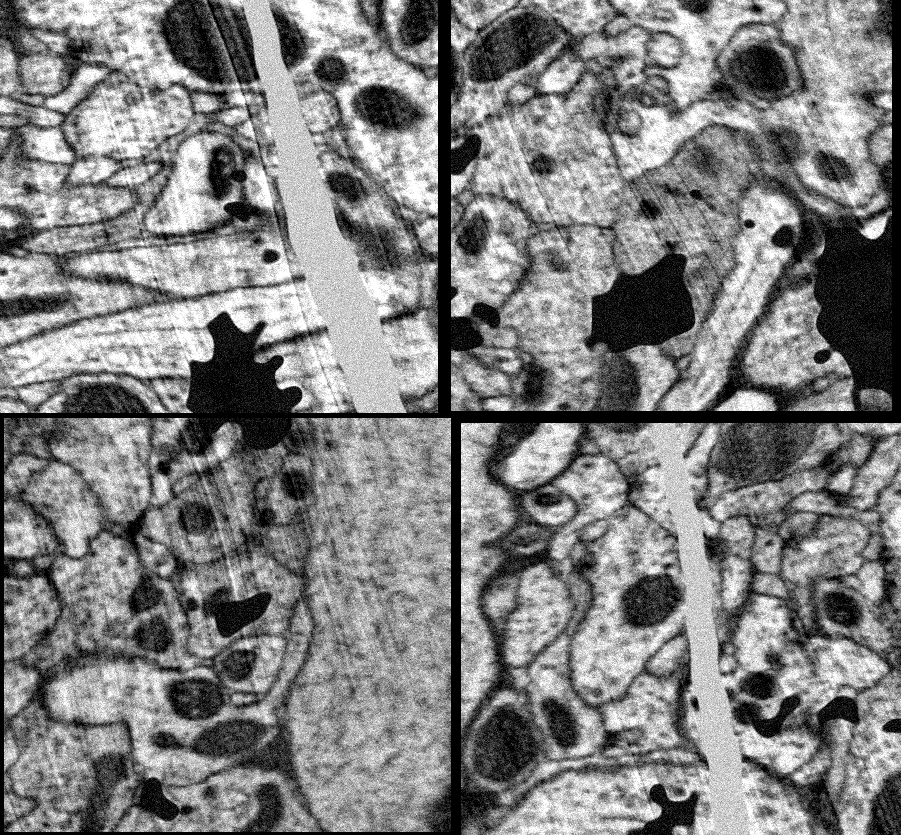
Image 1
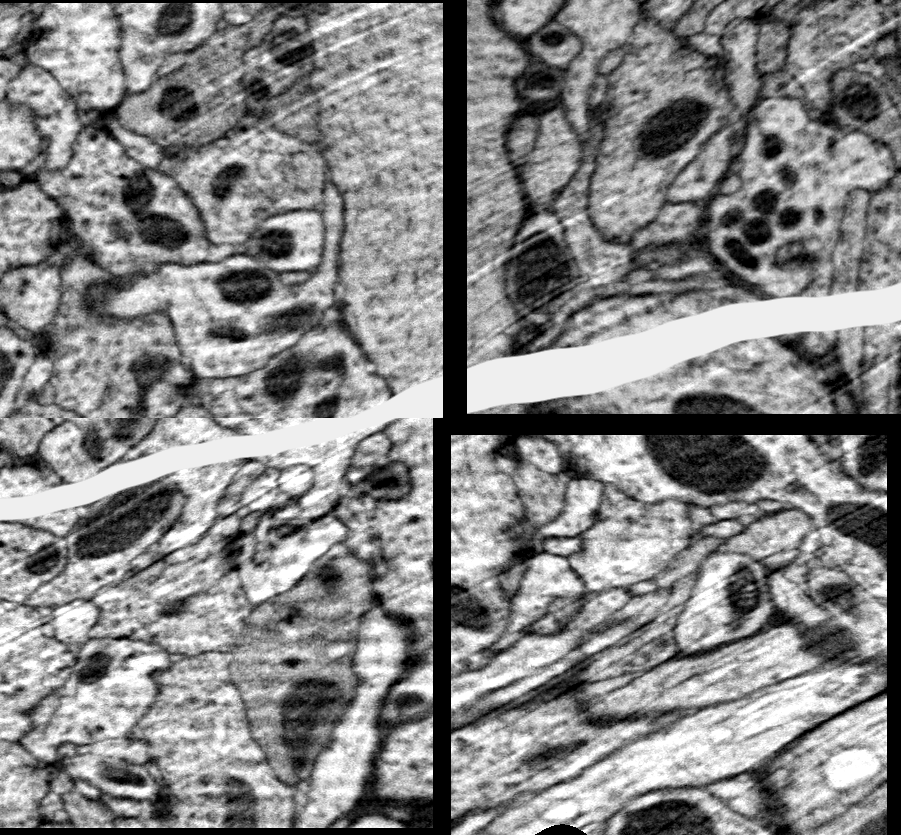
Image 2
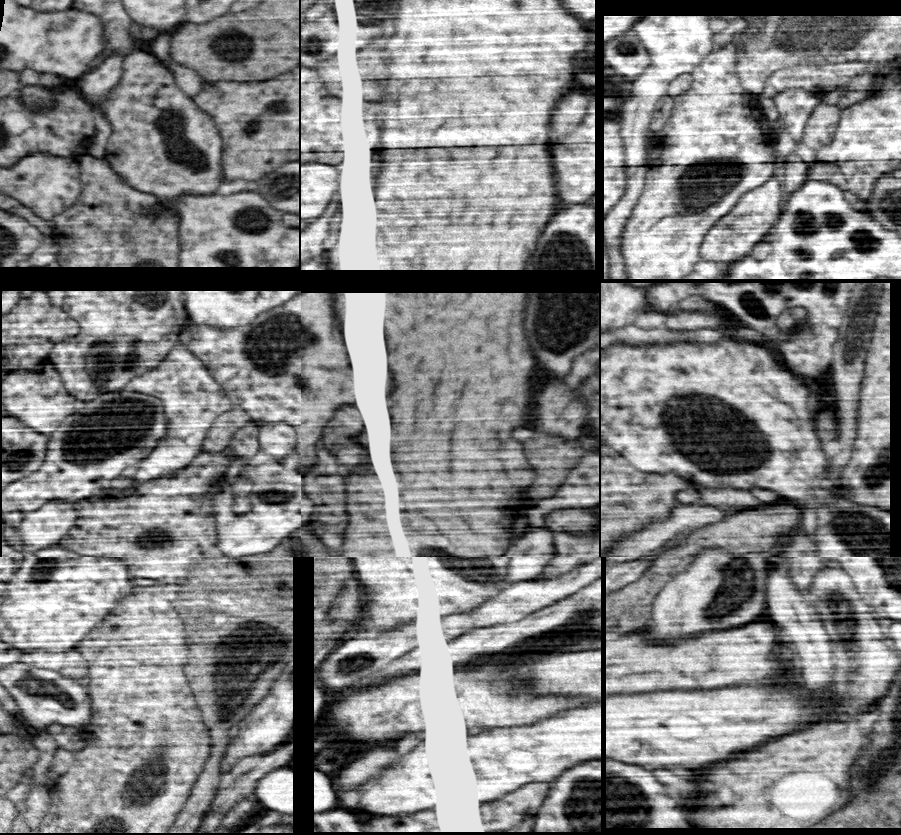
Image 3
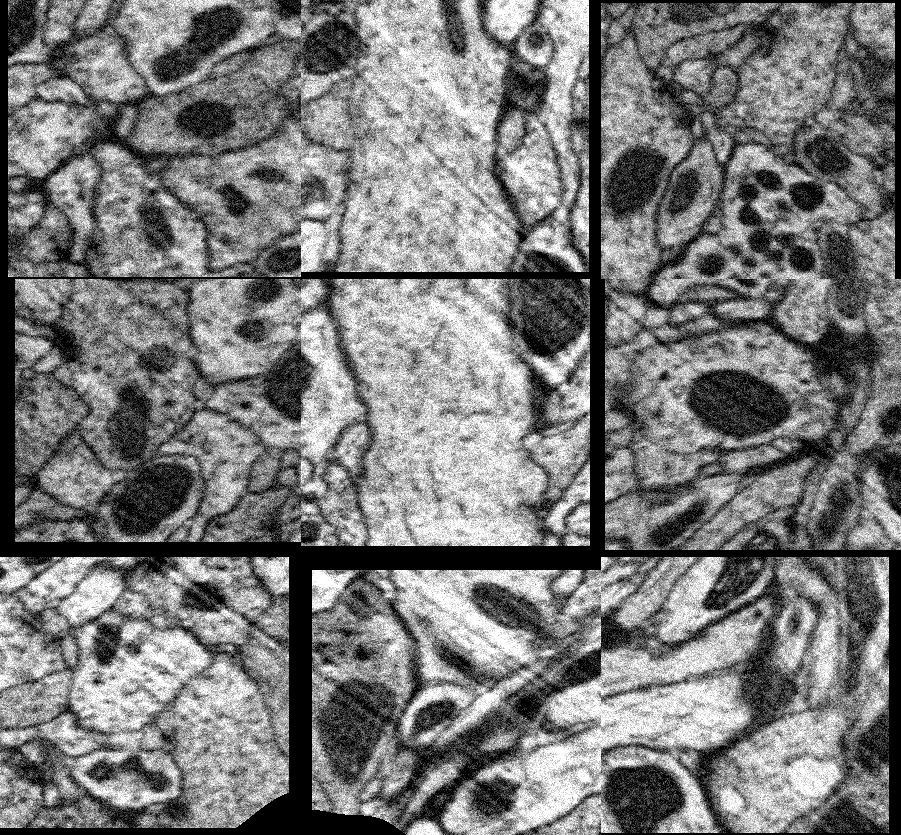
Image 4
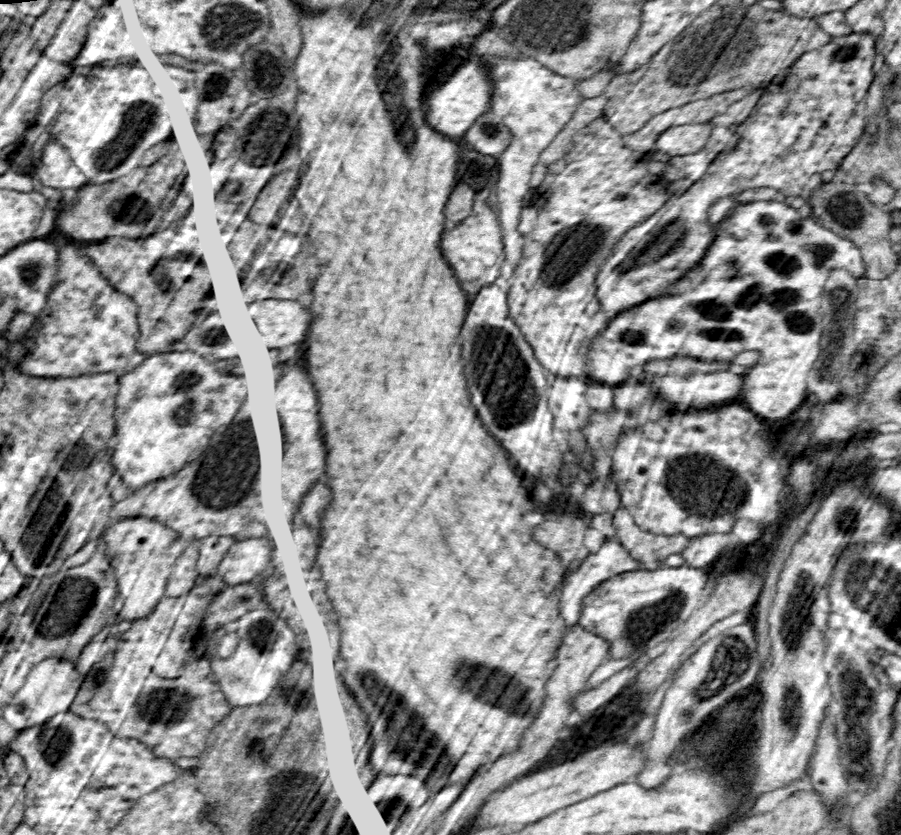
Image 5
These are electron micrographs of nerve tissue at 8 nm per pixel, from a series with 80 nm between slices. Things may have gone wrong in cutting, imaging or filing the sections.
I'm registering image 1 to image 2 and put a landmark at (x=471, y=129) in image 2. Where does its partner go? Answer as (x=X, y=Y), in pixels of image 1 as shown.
(x=434, y=573)

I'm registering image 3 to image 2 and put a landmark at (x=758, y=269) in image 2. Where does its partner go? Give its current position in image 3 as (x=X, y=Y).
(x=768, y=319)

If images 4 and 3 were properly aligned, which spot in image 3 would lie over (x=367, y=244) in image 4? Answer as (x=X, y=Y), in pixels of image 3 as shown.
(x=398, y=193)

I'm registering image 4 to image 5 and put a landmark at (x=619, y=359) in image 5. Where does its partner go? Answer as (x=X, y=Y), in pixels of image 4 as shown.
(x=676, y=290)

